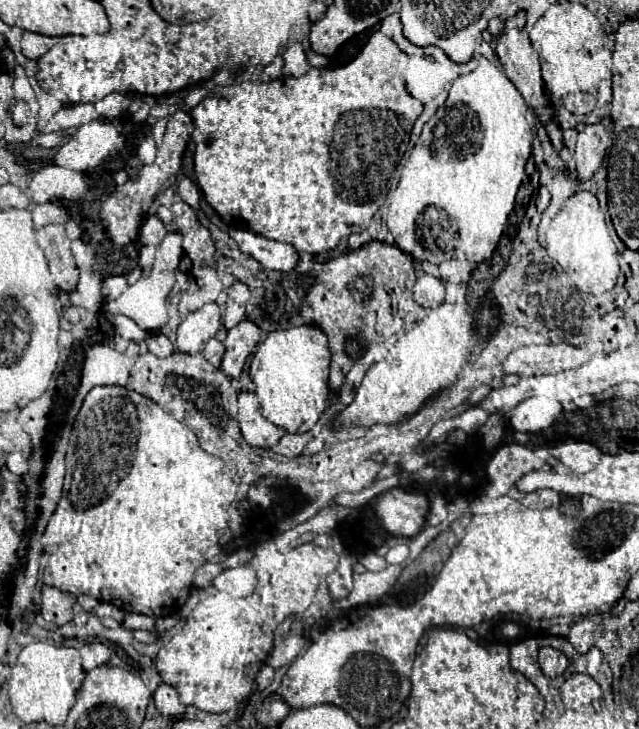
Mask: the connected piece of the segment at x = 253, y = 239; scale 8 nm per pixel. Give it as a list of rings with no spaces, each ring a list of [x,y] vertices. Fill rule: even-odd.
[[[230,231],[230,237],[242,253],[250,255],[264,269],[288,273],[298,263],[296,251],[286,243],[276,243],[250,231]]]

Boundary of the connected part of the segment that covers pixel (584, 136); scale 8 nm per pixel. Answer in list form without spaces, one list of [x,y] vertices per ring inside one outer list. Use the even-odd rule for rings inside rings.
[[[600,123],[586,125],[584,131],[578,133],[576,151],[572,155],[574,163],[576,163],[576,169],[574,169],[576,181],[584,181],[584,179],[590,179],[594,175],[594,171],[602,163],[606,143],[608,143],[608,133]]]

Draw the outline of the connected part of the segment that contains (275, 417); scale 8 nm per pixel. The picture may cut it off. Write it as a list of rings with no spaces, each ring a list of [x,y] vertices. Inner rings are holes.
[[[292,327],[272,331],[258,345],[250,363],[250,381],[260,403],[260,413],[288,433],[306,433],[320,419],[328,399],[328,351],[326,339],[316,327]]]

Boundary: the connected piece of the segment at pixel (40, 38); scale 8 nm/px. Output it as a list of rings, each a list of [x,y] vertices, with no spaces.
[[[24,33],[20,39],[20,51],[26,59],[38,59],[42,57],[52,45],[56,43],[54,37],[46,37],[46,35],[34,35],[34,33]]]

